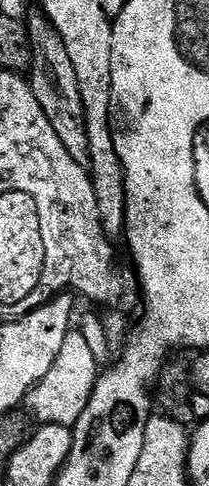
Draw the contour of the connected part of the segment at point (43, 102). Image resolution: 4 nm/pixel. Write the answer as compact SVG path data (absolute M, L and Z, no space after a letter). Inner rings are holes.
M45 19L29 21L28 37L32 43L32 70L30 83L34 90L34 98L38 98L38 106L46 118L50 118L50 126L54 126L54 134L62 138L62 146L70 150L70 158L74 162L90 165L90 138L86 134L86 110L82 106L82 94L78 90L78 74L74 74L74 62L70 62L70 54L66 51L66 42L58 34L54 25Z

